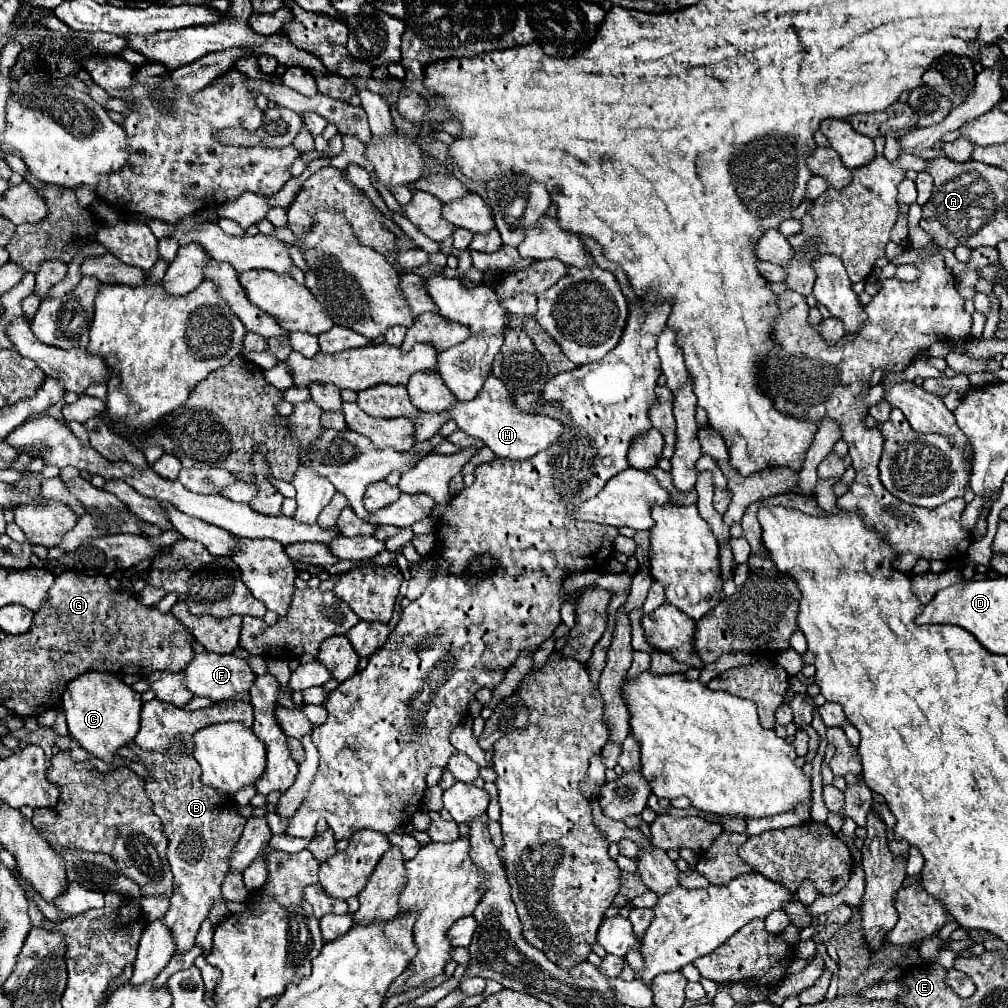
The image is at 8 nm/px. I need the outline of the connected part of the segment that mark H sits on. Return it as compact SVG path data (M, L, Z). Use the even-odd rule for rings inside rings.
M493 375L485 381L481 393L471 401L457 401L451 407L451 417L467 435L481 439L497 457L507 459L529 459L535 453L555 445L563 435L561 421L545 415L521 411L515 405L515 397L505 389L505 385Z

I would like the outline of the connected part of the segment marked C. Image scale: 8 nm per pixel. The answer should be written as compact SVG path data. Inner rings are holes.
M87 671L67 683L61 697L61 707L67 717L69 733L87 749L91 755L111 763L115 751L131 741L139 731L141 693L133 691L123 679L109 671Z

